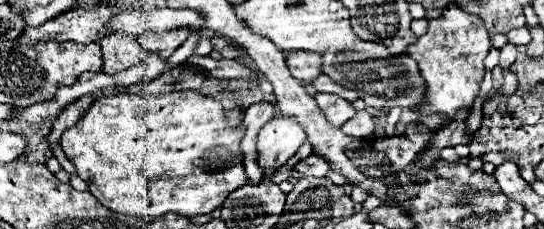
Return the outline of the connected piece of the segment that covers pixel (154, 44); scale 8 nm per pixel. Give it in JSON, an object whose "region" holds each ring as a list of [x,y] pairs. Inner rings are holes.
{"region":[[[173,29],[163,33],[147,31],[137,37],[137,43],[141,45],[143,53],[157,53],[161,59],[167,59],[189,37],[189,33],[189,29]]]}

